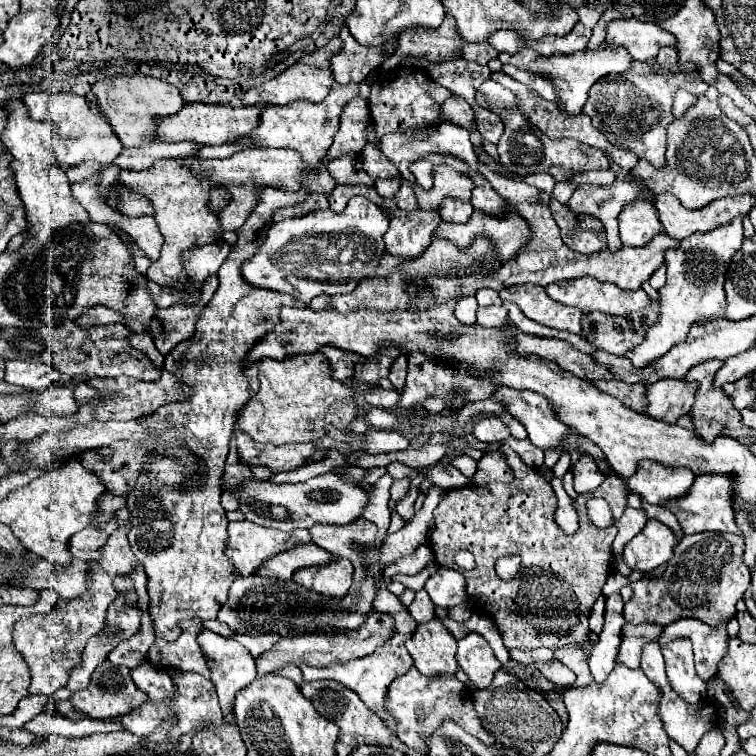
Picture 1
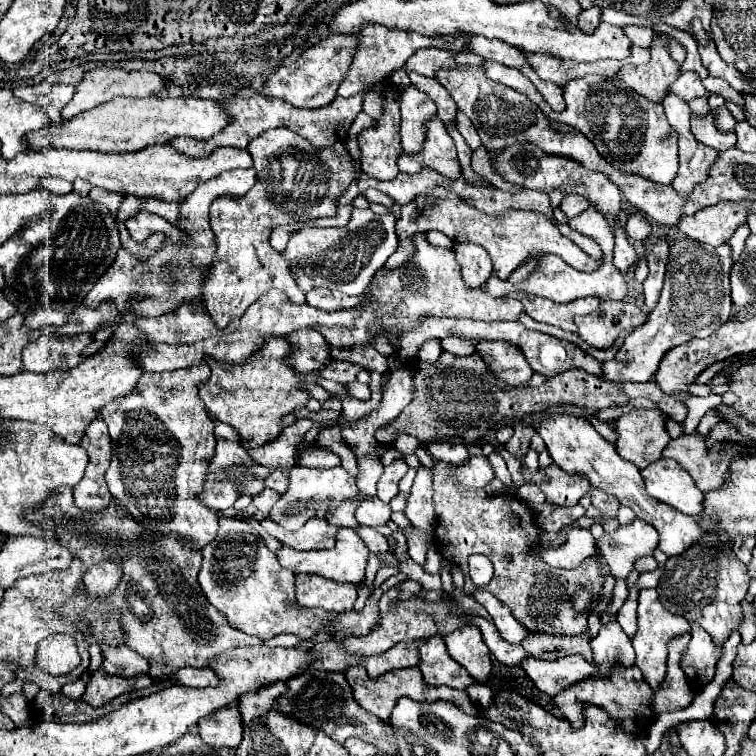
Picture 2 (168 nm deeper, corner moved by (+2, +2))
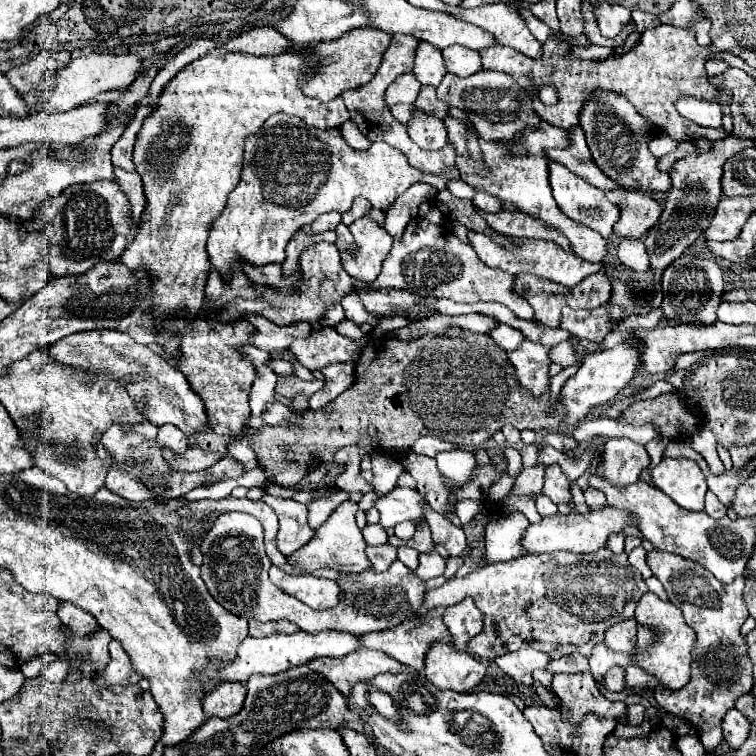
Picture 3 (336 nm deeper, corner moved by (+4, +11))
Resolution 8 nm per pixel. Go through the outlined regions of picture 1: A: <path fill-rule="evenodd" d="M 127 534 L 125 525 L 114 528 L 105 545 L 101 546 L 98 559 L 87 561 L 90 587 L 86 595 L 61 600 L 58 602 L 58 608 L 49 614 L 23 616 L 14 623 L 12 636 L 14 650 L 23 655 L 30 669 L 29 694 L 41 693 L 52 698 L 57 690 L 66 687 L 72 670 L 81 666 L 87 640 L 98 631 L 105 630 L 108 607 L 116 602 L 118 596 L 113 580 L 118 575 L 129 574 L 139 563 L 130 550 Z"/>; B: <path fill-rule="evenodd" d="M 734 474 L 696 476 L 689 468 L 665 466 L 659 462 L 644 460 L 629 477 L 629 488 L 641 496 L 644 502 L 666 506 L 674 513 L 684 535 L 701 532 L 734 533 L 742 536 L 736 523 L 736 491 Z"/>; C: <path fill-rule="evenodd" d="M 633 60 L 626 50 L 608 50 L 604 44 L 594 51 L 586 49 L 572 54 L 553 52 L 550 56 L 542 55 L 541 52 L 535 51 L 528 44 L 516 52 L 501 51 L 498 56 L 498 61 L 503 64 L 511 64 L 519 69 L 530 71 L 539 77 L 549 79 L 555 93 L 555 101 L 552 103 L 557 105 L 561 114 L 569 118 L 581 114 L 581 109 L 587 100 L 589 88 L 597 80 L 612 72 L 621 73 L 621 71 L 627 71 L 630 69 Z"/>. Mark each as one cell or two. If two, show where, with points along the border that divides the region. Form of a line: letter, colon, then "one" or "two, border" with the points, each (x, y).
A: one
B: two, border (696, 476), (683, 497), (665, 505)
C: one

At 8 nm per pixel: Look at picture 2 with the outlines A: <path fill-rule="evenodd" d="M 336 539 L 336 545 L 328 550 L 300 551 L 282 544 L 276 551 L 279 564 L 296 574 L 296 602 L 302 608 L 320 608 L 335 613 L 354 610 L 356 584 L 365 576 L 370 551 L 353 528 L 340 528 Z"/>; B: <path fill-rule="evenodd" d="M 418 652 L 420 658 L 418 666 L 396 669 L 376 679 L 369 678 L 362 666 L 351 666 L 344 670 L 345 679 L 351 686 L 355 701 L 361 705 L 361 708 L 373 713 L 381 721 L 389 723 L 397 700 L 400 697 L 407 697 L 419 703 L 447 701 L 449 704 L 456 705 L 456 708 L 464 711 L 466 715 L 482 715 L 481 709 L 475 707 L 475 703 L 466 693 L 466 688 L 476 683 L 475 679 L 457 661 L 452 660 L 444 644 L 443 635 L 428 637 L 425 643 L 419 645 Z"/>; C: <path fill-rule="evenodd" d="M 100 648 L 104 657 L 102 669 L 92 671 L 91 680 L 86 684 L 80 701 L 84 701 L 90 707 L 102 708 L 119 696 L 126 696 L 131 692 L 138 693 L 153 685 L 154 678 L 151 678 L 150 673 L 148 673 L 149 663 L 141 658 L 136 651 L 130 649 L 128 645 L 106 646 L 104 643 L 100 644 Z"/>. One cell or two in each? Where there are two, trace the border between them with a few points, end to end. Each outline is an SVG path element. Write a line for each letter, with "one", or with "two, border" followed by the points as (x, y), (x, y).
A: two, border (296, 574), (312, 572), (341, 583), (355, 584)
B: two, border (418, 666), (422, 678), (428, 684), (436, 687), (438, 685), (447, 685), (465, 690)
C: two, border (102, 669), (111, 674), (121, 674), (128, 678), (134, 677), (139, 673), (149, 675)

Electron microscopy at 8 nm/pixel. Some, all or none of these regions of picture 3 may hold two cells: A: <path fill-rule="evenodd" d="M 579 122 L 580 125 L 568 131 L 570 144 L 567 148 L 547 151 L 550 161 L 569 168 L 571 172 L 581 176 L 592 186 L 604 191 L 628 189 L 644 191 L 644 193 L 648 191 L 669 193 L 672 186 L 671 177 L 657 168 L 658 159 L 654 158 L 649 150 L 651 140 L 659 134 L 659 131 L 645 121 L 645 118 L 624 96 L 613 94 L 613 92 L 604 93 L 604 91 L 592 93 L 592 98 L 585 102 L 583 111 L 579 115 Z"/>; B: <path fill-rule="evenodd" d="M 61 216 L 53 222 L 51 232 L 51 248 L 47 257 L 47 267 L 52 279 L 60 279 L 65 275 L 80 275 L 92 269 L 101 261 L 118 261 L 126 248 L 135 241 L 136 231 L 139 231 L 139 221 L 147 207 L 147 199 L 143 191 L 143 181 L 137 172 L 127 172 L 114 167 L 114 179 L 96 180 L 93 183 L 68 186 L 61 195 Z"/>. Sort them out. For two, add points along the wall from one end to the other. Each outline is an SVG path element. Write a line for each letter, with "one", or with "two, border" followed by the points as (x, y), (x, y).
A: two, border (580, 125), (592, 161), (622, 188)
B: two, border (114, 179), (127, 197), (132, 228), (135, 231)

